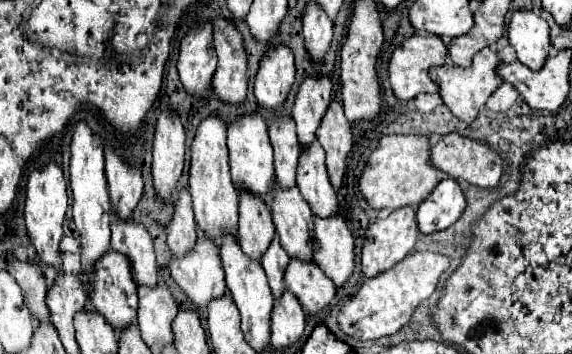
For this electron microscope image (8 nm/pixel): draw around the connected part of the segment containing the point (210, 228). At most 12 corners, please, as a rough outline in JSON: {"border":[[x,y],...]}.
{"border":[[205,117],[191,143],[189,193],[199,229],[237,233],[225,121]]}

